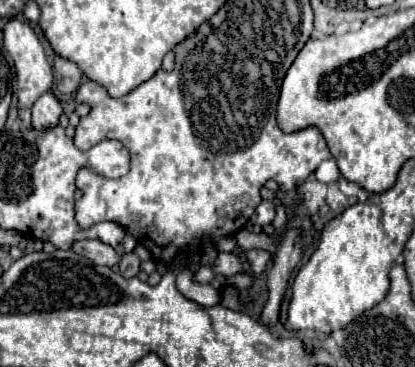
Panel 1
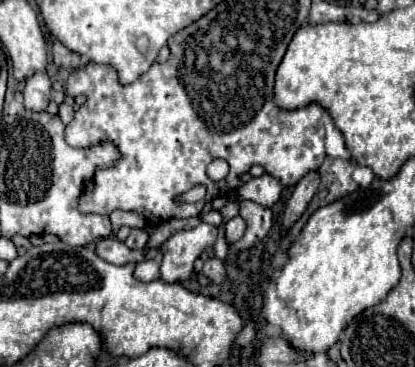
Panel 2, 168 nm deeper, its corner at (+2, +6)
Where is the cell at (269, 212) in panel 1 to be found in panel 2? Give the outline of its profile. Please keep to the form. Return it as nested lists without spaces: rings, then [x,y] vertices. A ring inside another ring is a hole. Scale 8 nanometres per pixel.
[[[263,174],[259,178],[245,182],[231,198],[233,200],[253,200],[261,206],[271,208],[279,200],[279,196],[281,196],[281,184],[273,176]]]

